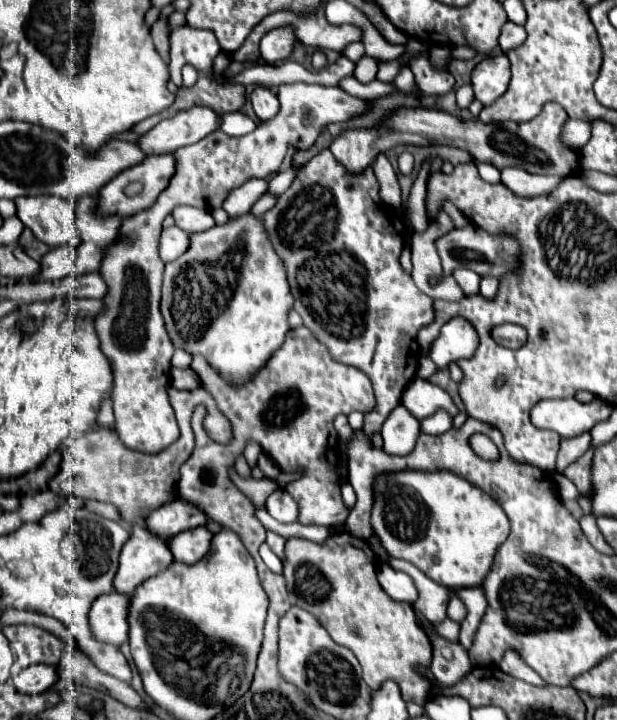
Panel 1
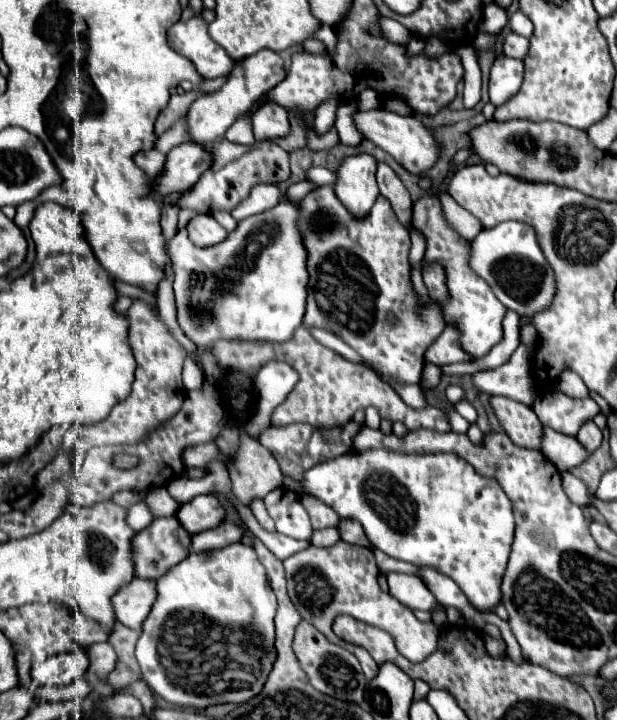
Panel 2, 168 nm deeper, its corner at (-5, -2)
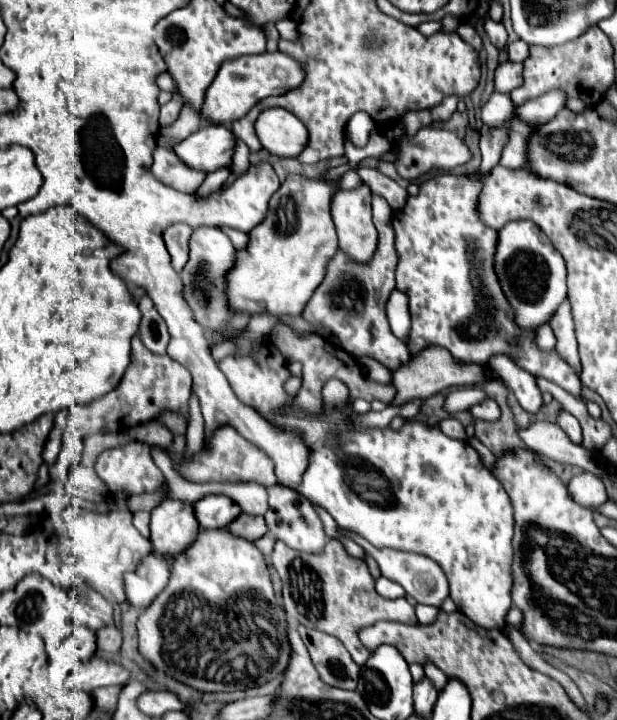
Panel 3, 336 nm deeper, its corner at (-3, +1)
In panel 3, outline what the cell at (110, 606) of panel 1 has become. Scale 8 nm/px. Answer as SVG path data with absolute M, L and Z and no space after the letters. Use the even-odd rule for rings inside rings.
M149 553L139 561L133 573L125 573L125 595L133 607L143 611L157 597L157 593L165 589L171 569L169 561L171 559L167 557Z

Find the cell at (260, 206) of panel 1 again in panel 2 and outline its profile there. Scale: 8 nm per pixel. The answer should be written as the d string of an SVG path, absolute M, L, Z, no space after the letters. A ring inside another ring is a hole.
M303 180L303 182L297 182L293 186L289 186L289 190L285 192L285 198L289 198L291 202L297 202L297 200L303 200L303 196L307 196L307 192L319 188L315 182L309 182L309 180Z

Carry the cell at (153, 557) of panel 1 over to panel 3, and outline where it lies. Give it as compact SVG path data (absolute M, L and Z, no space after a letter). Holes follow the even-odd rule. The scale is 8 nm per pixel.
M165 499L151 511L153 553L175 557L183 553L199 533L199 523L191 503Z

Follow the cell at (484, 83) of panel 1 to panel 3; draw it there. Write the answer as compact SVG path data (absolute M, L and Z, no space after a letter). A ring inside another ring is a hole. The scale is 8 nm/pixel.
M513 61L499 63L499 67L495 69L495 91L509 93L513 87L519 87L523 81L521 73L523 73L523 63L513 63Z

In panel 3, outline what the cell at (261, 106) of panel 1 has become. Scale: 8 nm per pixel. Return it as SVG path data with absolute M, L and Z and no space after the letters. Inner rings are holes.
M281 107L263 111L255 121L255 131L261 145L281 157L297 157L307 141L305 125Z

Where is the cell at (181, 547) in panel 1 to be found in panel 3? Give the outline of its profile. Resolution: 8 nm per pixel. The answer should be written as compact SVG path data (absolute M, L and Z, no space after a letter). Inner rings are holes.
M241 513L233 523L229 523L227 531L235 537L243 537L249 541L255 541L259 537L263 537L267 533L267 525L263 517L249 517L245 513Z

